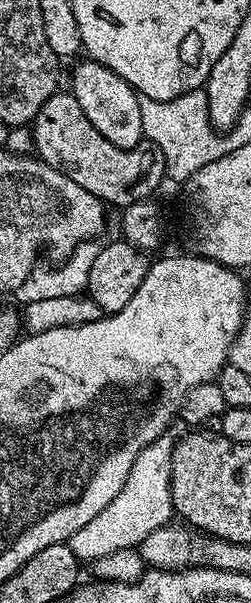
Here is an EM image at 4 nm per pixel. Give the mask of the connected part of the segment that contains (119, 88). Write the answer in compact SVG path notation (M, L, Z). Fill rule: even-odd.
M92 58L78 59L73 68L73 88L71 94L83 114L87 114L87 122L111 142L111 146L135 148L145 140L143 134L143 114L141 113L142 97L115 70L103 66Z

